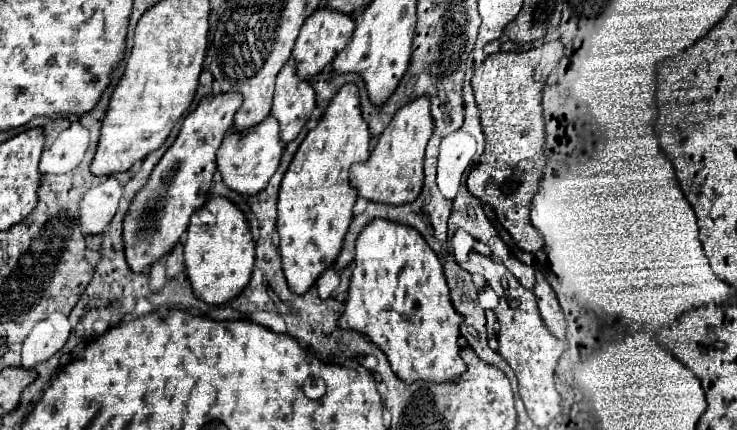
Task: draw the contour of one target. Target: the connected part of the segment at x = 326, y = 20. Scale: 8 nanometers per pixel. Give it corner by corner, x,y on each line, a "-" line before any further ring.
318,9
314,11
306,23
300,29
300,35
296,39
294,51
292,51
292,59
294,59
294,67
296,67
296,75
300,79
310,79
318,73
324,71
326,65
332,63
332,59
346,47
348,39
352,37
354,31
354,19
350,15
338,13
338,11
330,11
330,9

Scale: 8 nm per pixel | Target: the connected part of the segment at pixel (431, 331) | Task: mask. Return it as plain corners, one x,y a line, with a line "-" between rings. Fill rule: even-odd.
376,219
364,227
356,241
356,261
348,305
338,321
340,329
362,333
378,345
388,357
392,371
404,383
420,379
456,383
466,371
458,345
462,319
452,307
438,255
416,229
384,219

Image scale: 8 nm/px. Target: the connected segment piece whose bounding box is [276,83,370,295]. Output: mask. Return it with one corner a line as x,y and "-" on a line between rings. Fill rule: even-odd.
350,83
340,89
316,129
306,135
282,179
276,229
280,235
282,269
292,293
304,295
336,263
358,197
348,181
348,173
354,163
362,163
368,155
370,131
360,115
358,89

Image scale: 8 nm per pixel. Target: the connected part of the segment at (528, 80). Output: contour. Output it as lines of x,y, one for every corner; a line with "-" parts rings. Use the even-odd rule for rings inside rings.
550,41
538,49
530,51
500,51
496,55
490,55
484,59
480,67
474,69
472,75
472,89
474,99
480,111
480,123
482,131
486,135
486,149
480,155
480,159
474,163
474,167
468,173
468,191
478,197
480,201
486,201
494,207
498,221
504,225
504,229
514,237
520,249
528,253
536,253
544,247
544,237
532,227
530,223
530,201
538,191
538,183
546,165
546,151
544,151
544,119
542,119
542,89
550,75
550,71
560,63
564,55
564,45
560,41
-
530,161
532,165
526,165
524,171
518,169
518,163

